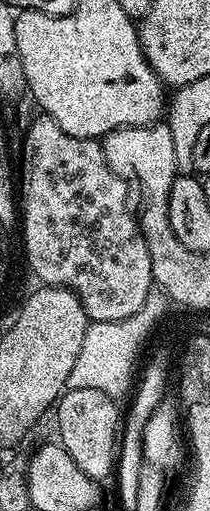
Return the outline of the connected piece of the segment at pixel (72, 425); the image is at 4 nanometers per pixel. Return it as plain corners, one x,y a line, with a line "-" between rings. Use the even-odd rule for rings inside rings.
69,389
62,393
57,405
58,436
66,453
80,466
88,478
99,482
105,481
106,475
113,473
119,458
120,414
119,401
100,390

